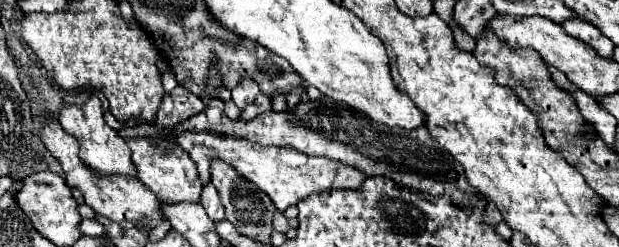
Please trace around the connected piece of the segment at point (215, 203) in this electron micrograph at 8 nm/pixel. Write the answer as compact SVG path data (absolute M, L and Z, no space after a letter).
M207 183L203 187L203 191L201 191L201 205L205 207L209 219L213 219L213 221L223 221L225 219L225 207L223 207L223 203L219 199L219 193L217 193L213 183Z

